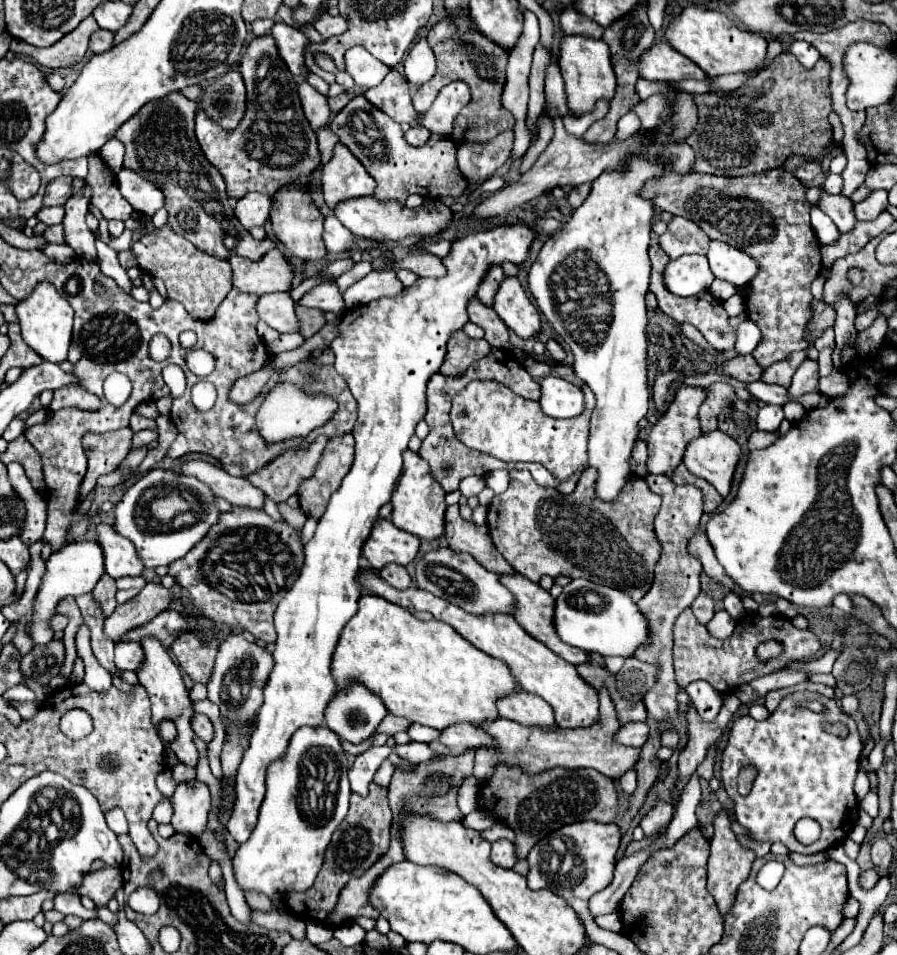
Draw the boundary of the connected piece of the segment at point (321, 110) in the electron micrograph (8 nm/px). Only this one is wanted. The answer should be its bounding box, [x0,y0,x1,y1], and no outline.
[298,82,330,130]

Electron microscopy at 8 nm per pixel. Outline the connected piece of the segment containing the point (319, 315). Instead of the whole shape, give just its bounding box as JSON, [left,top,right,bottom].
[296,306,326,338]

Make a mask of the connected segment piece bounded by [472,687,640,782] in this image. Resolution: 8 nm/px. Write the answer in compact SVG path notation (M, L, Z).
M601 688L599 693L600 722L590 728L578 728L578 730L538 730L532 726L522 726L518 722L510 722L504 718L498 718L494 722L486 722L488 734L498 742L498 750L478 750L474 758L474 776L478 782L486 782L494 766L500 762L510 762L522 766L522 770L538 774L542 770L564 766L564 768L594 768L600 774L608 776L610 780L618 780L624 772L634 768L634 764L640 760L640 748L630 748L624 744L618 744L614 740L620 722L616 718L614 704L610 700L610 694L606 688Z

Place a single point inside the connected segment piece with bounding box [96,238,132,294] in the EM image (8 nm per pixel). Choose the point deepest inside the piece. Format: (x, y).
(109, 264)

